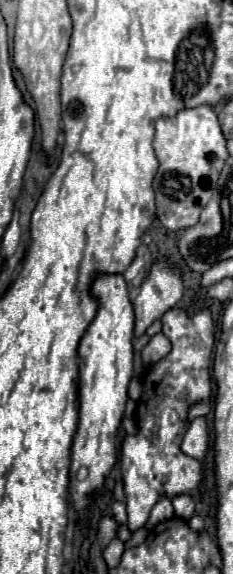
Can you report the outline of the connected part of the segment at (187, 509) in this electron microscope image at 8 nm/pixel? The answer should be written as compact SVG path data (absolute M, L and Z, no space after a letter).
M186 494L176 496L176 498L172 500L172 506L174 506L176 516L182 518L182 520L186 520L186 522L188 522L188 520L192 518L192 514L194 514L194 500L188 498Z

